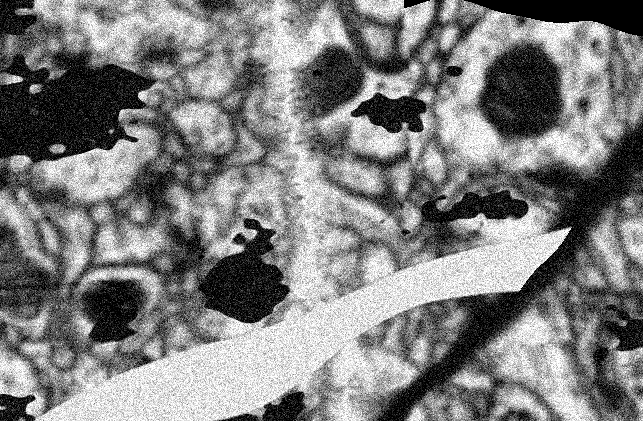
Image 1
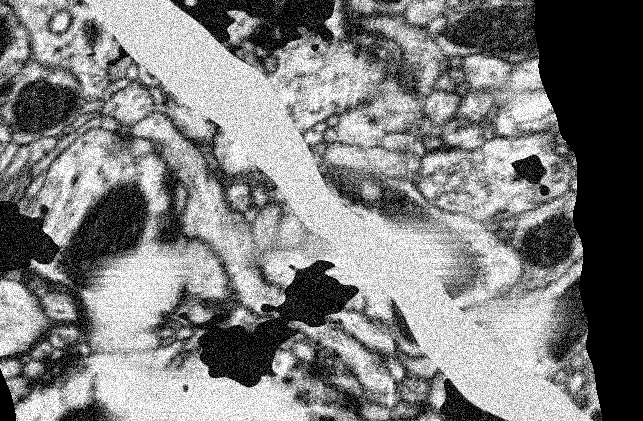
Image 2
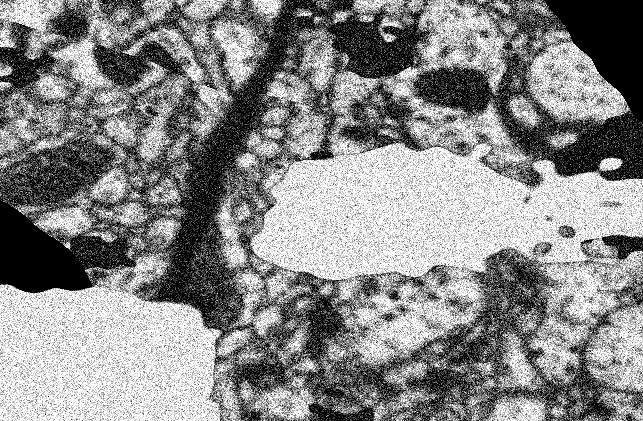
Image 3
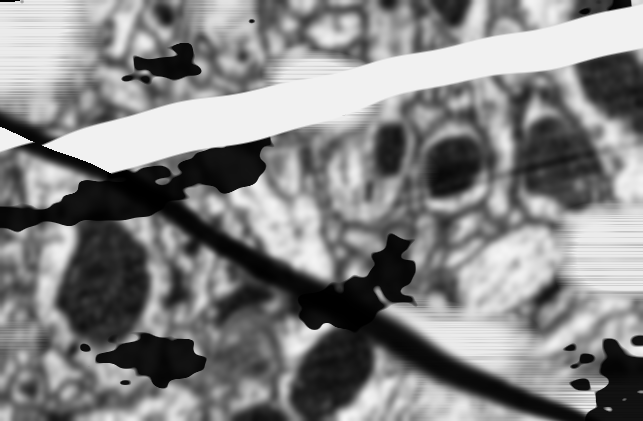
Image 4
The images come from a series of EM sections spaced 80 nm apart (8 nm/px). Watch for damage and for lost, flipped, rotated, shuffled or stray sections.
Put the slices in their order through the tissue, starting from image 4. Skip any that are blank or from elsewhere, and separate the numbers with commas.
4, 1, 2, 3

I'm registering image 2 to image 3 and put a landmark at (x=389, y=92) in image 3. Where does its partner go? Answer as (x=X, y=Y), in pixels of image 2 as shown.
(x=166, y=197)

